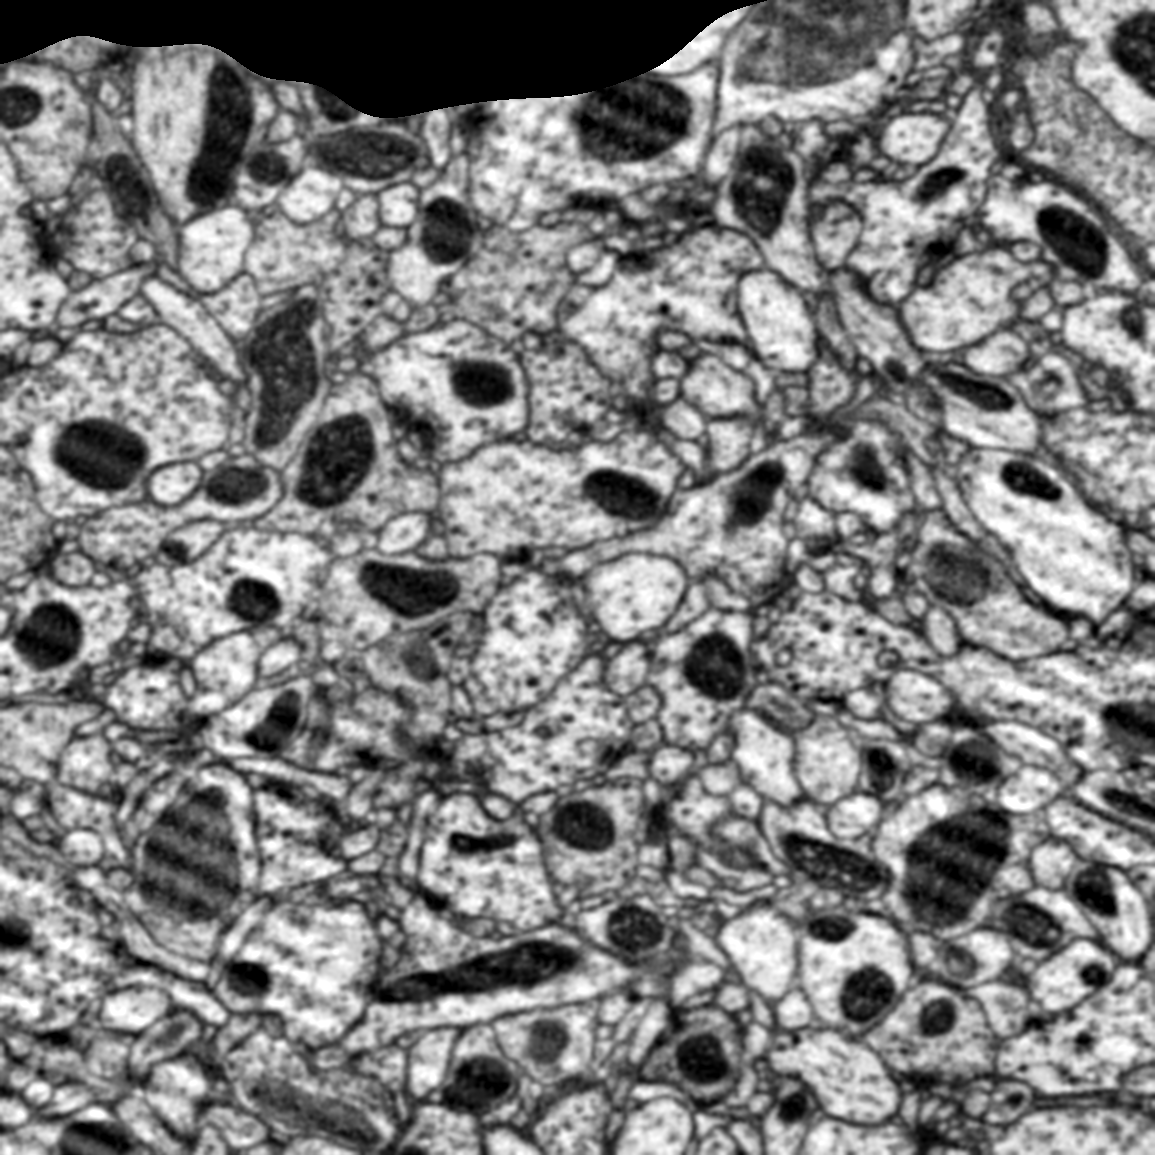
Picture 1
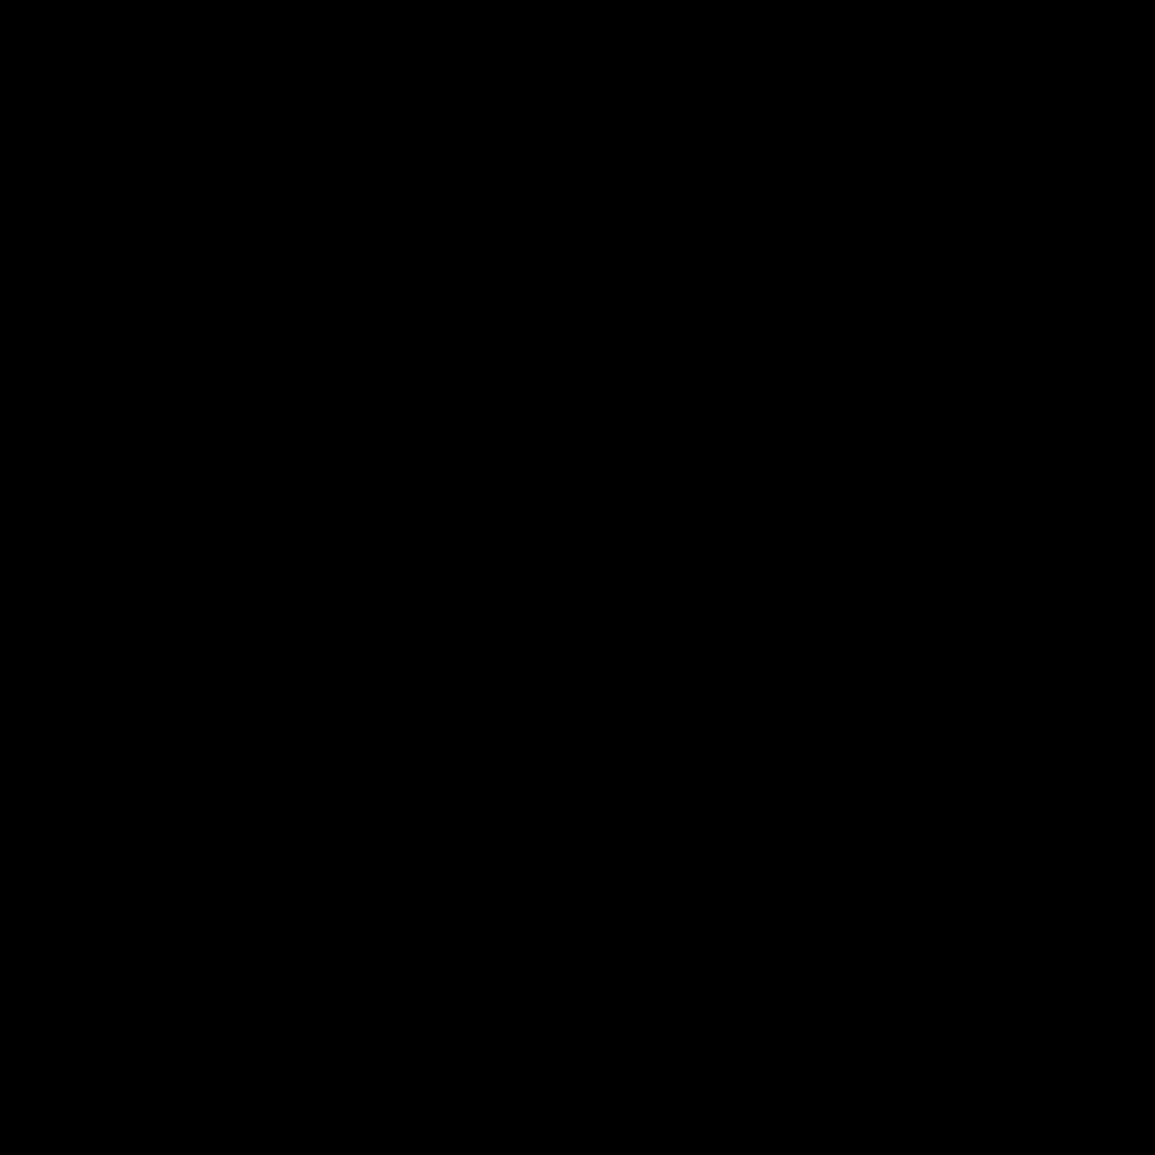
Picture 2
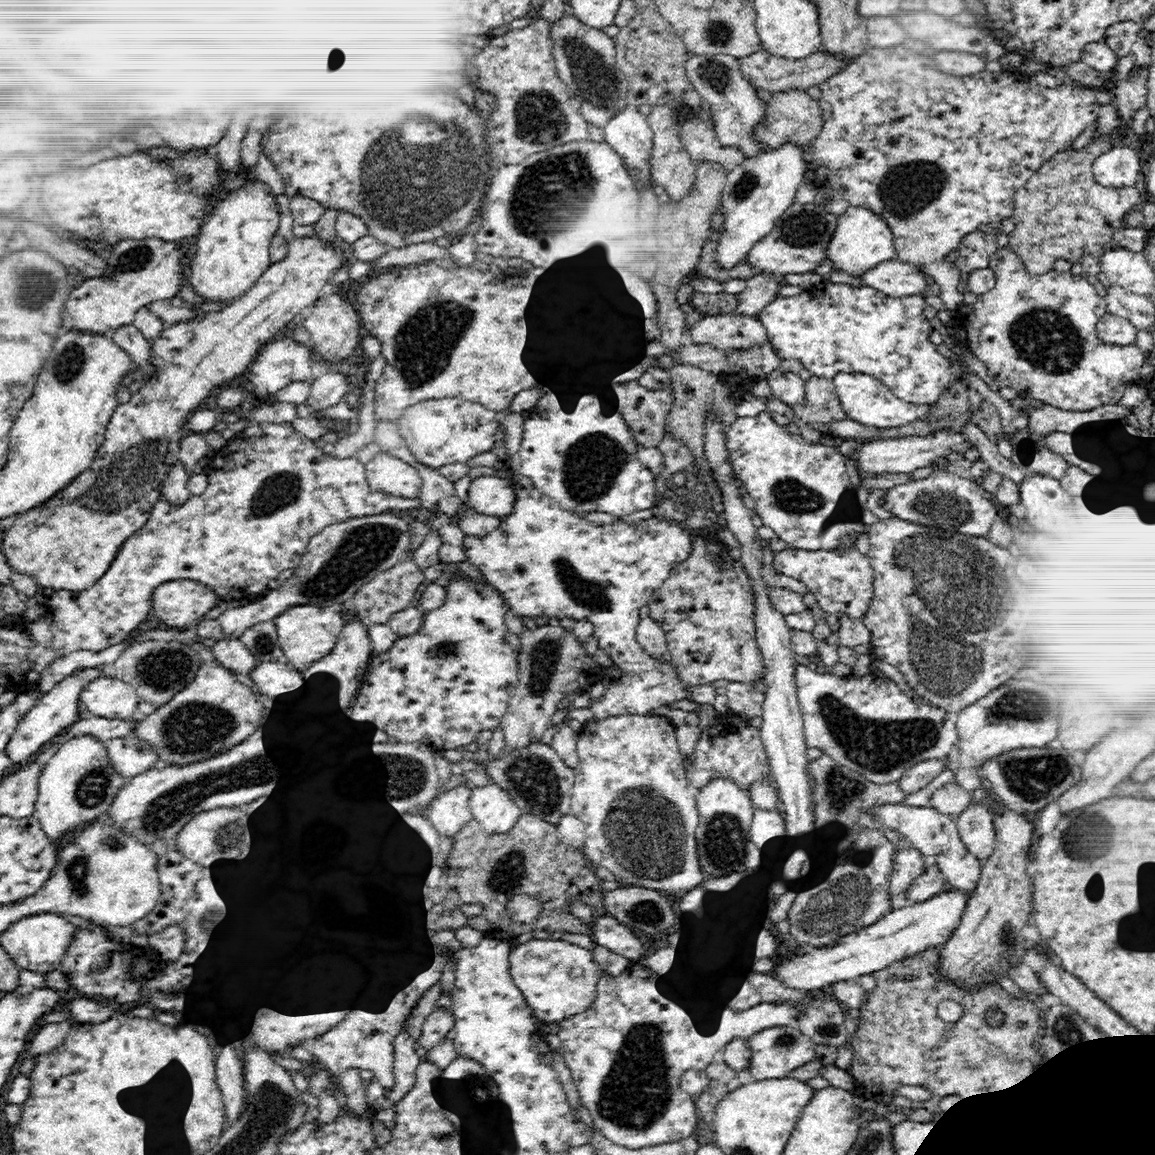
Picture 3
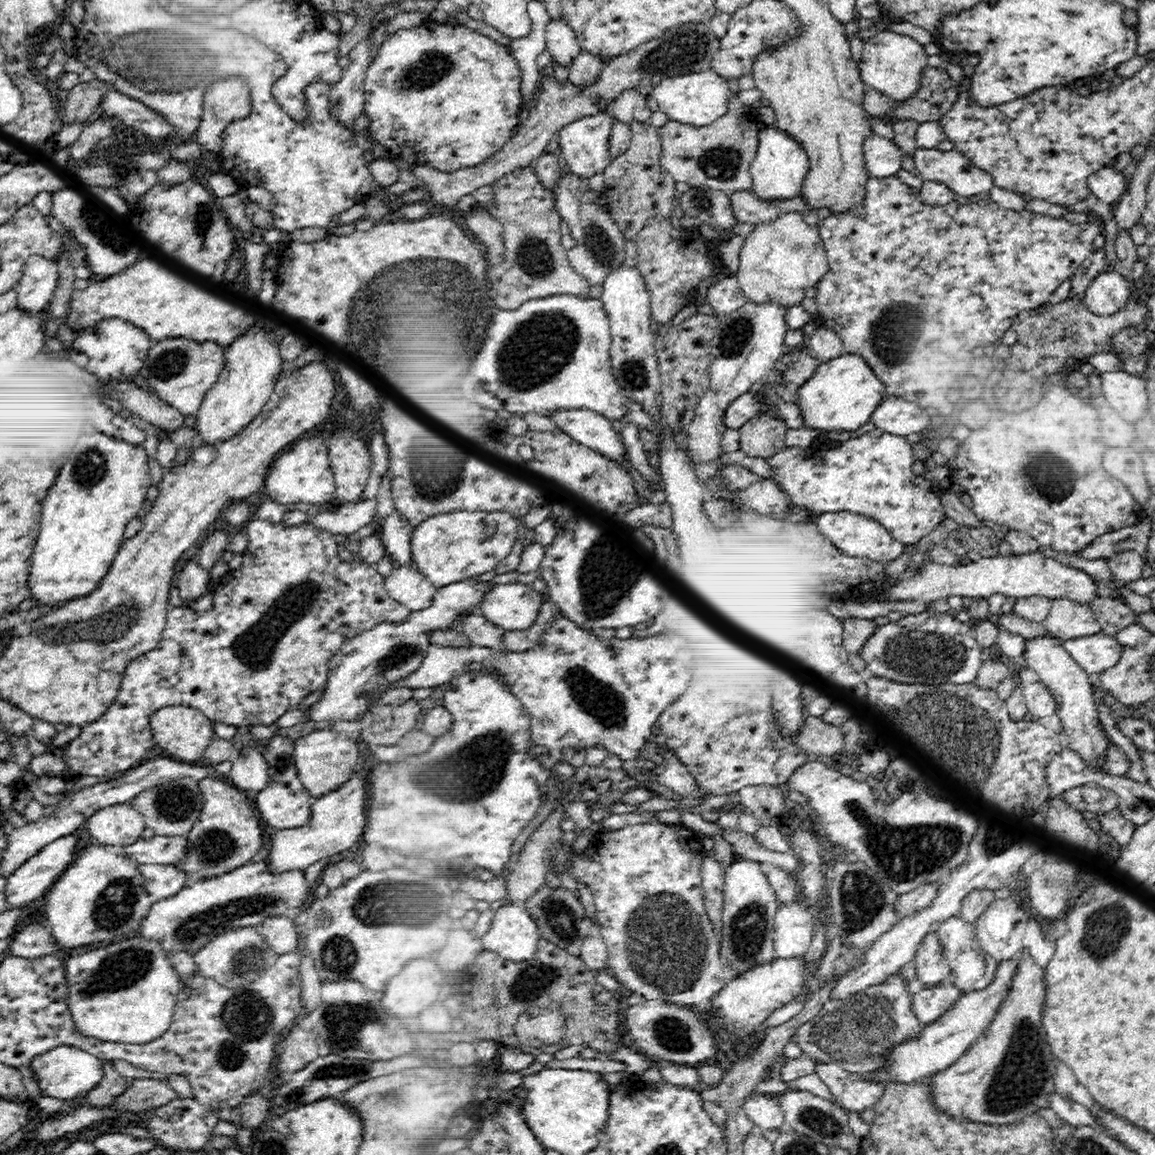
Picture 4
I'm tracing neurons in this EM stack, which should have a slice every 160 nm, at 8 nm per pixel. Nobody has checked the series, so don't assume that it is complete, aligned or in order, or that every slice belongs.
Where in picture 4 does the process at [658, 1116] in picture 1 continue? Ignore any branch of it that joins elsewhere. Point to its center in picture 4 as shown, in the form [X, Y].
[568, 1111]

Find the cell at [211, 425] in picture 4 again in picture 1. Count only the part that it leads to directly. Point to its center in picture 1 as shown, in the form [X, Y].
[783, 334]

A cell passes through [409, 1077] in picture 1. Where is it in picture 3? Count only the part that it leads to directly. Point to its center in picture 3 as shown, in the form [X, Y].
[768, 827]

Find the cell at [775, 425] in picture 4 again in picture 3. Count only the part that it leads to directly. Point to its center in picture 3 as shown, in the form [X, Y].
[761, 291]

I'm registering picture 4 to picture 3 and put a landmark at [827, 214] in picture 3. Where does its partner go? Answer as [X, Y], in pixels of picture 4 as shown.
[824, 354]

